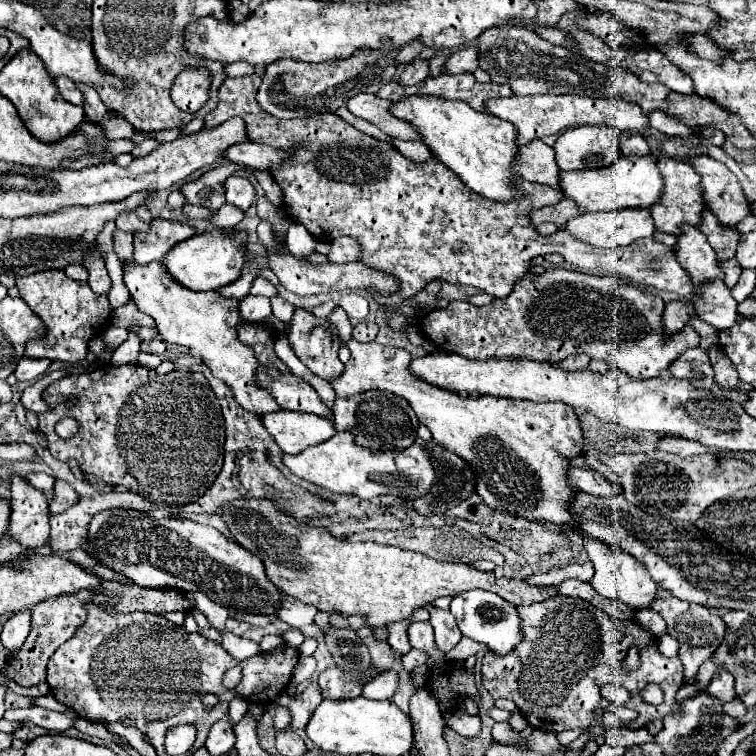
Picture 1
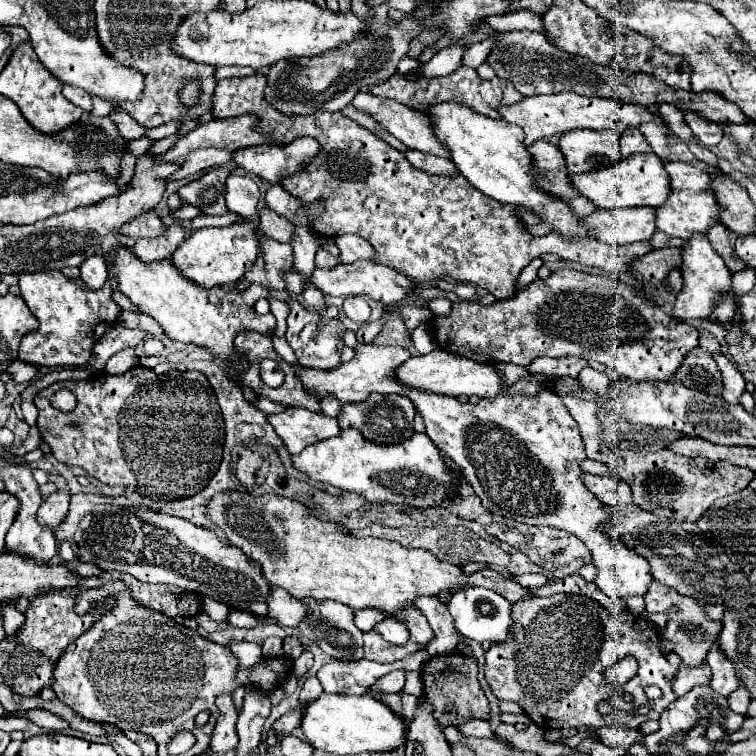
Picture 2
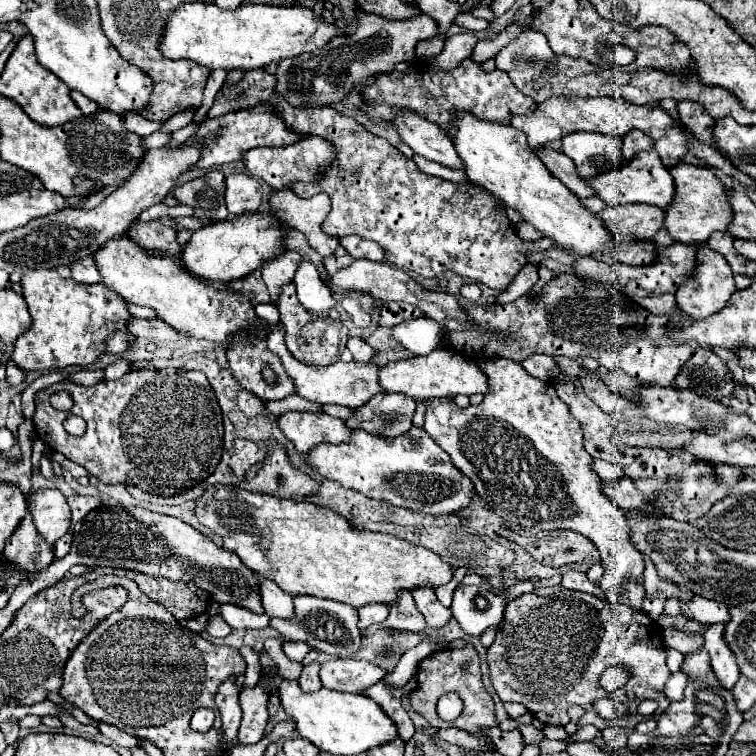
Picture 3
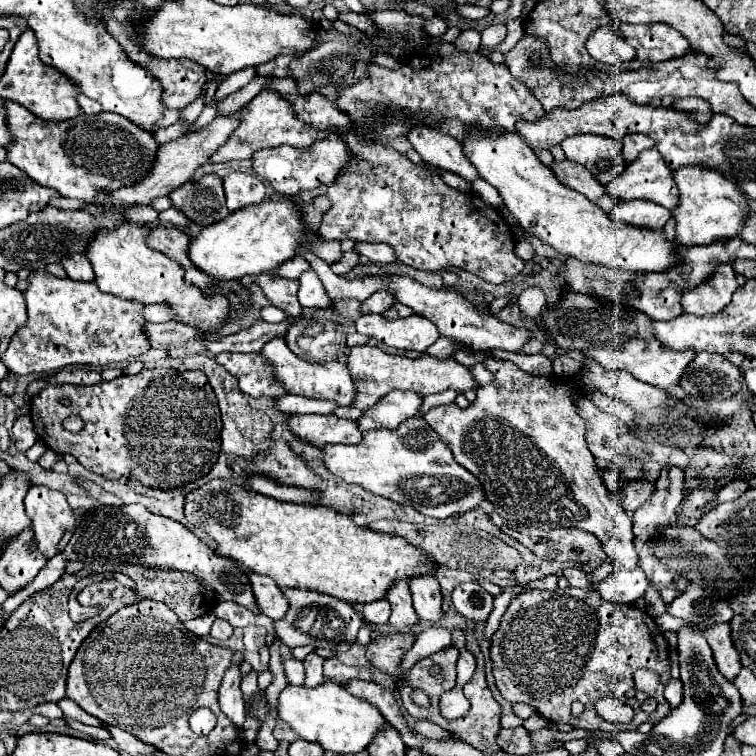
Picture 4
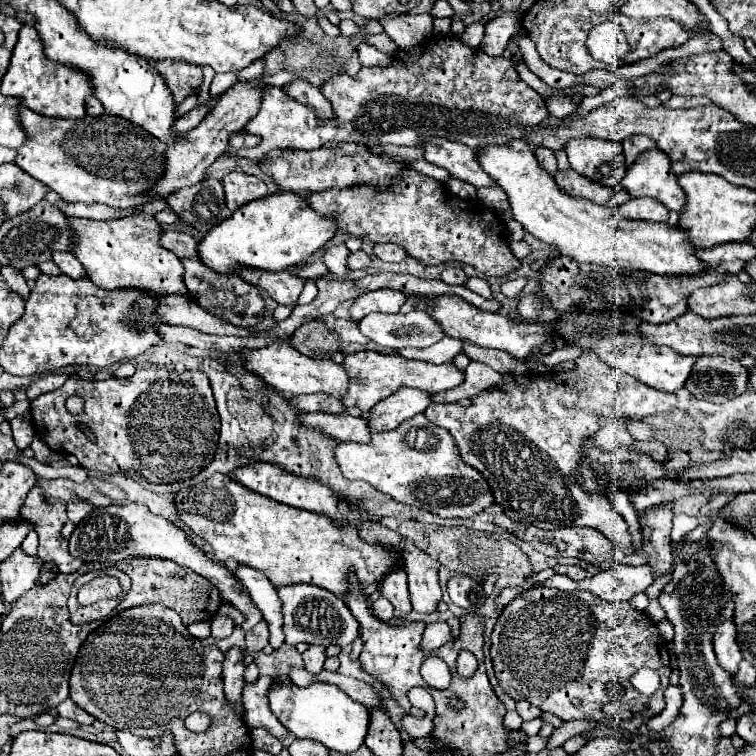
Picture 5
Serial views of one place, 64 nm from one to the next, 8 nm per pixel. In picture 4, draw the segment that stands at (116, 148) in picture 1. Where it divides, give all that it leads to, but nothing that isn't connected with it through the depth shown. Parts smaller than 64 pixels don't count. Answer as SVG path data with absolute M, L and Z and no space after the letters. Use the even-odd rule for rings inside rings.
M179 120L173 125L165 128L160 128L153 134L153 136L156 138L158 144L163 145L184 135L189 129L190 125L191 124L184 123Z

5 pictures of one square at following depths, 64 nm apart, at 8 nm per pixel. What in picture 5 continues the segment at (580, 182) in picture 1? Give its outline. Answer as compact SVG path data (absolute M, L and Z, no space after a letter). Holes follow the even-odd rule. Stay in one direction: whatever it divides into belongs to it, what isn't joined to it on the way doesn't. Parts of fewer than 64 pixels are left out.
M658 148L644 152L626 172L616 190L628 190L630 196L650 196L660 200L666 208L684 210L684 190L678 184L678 176L672 172L672 162Z

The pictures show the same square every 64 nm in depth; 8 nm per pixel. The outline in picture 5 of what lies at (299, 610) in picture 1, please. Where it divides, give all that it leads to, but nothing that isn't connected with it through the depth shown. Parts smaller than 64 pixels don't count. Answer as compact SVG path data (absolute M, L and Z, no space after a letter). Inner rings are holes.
M240 564L234 574L250 594L252 602L260 608L264 620L270 626L270 646L280 648L284 644L284 632L282 632L282 610L280 610L280 598L276 594L276 588L268 582L264 572L250 568L246 564Z

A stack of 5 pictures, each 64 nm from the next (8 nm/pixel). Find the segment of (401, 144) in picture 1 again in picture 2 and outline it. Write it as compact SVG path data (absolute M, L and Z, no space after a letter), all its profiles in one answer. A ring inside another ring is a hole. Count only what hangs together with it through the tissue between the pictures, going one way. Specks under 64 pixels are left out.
M407 149L405 152L408 161L416 168L432 175L454 176L458 174L455 165L448 159L431 154L424 154L417 150Z

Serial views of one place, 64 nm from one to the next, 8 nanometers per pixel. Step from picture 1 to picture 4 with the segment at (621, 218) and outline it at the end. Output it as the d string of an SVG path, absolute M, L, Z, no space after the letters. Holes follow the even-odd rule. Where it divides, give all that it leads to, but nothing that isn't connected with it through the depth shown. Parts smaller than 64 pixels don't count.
M630 200L630 202L616 204L610 216L620 224L632 224L642 228L662 228L668 222L670 212L666 208L660 208L658 204L652 204L650 200Z

